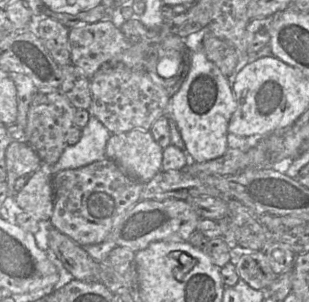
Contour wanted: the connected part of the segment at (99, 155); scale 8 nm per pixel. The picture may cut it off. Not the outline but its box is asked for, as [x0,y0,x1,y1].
[51,115,110,174]

